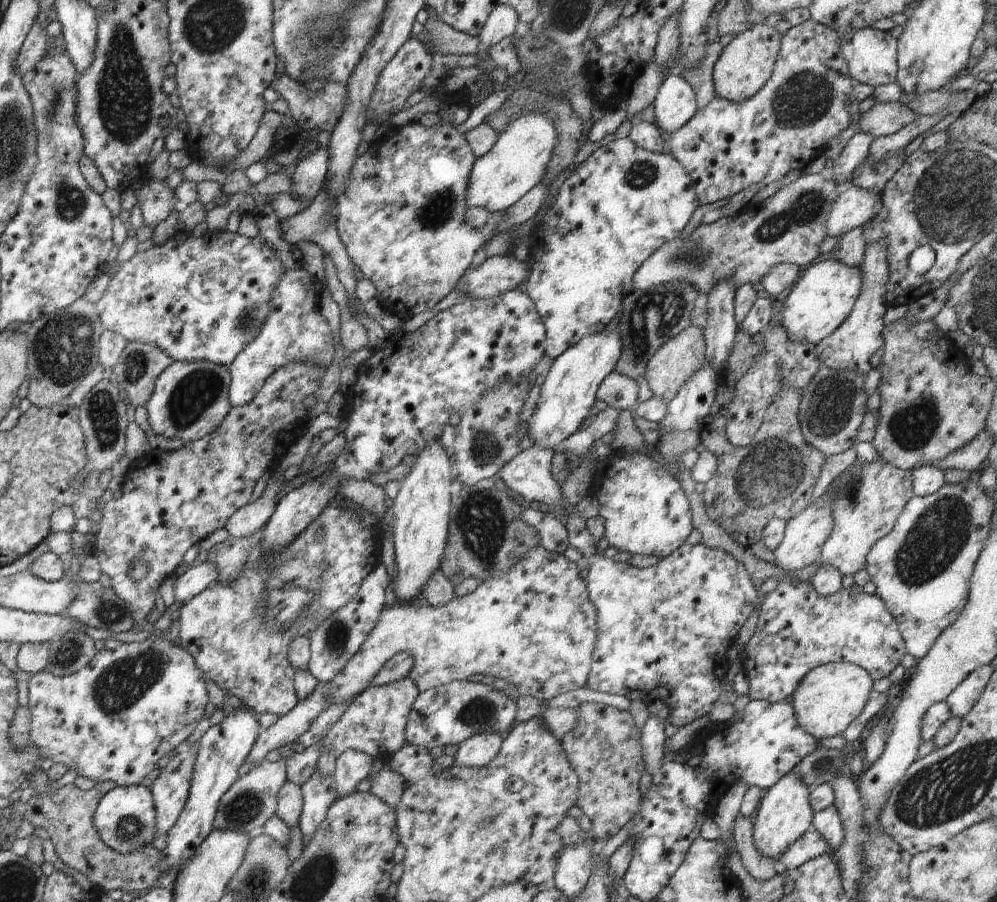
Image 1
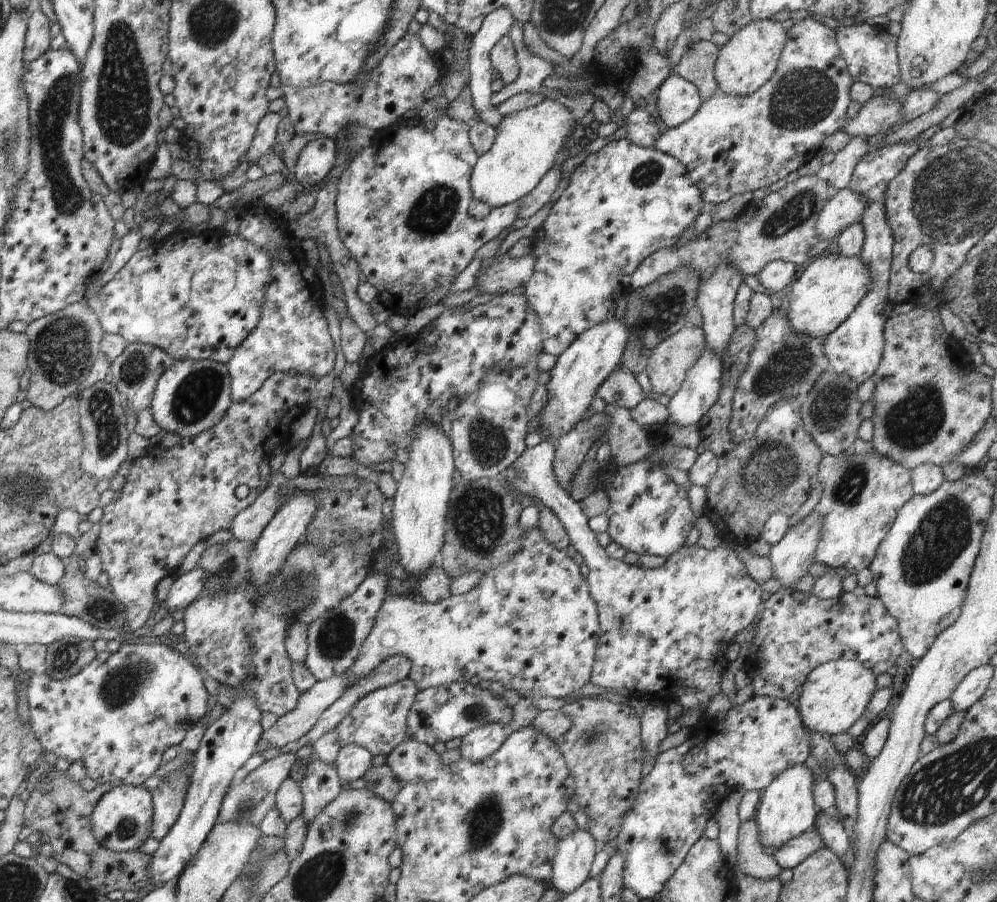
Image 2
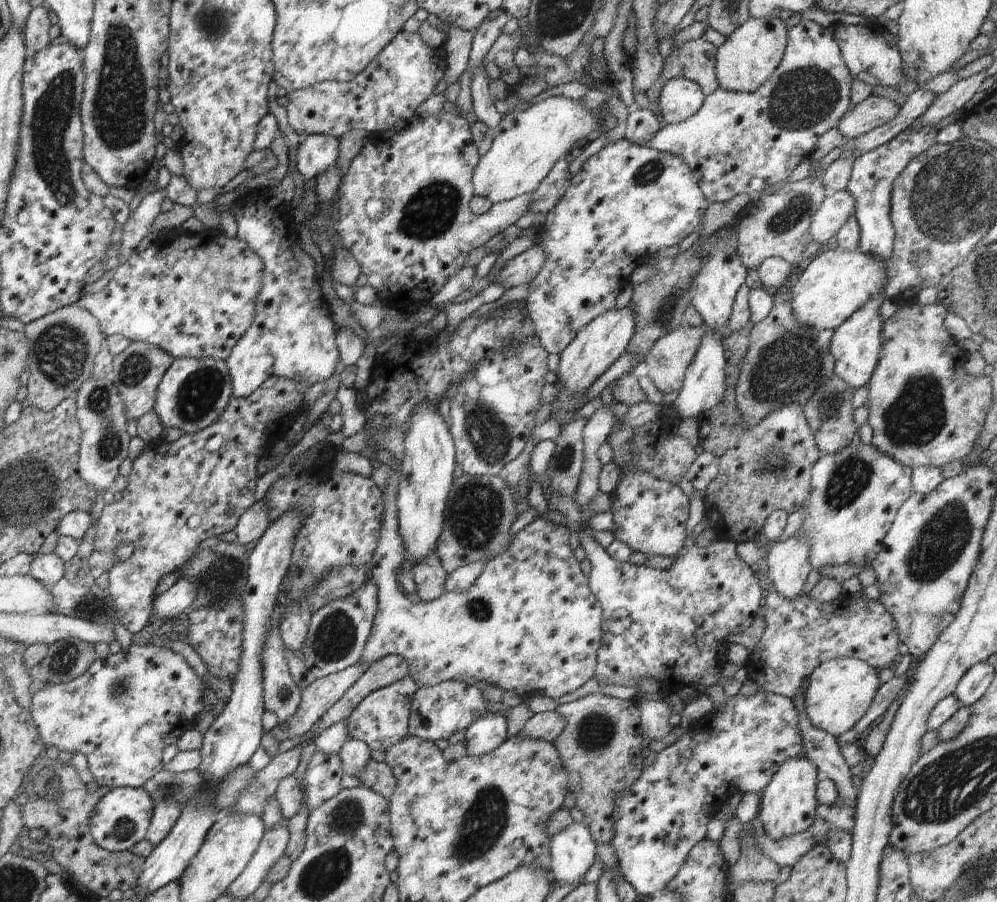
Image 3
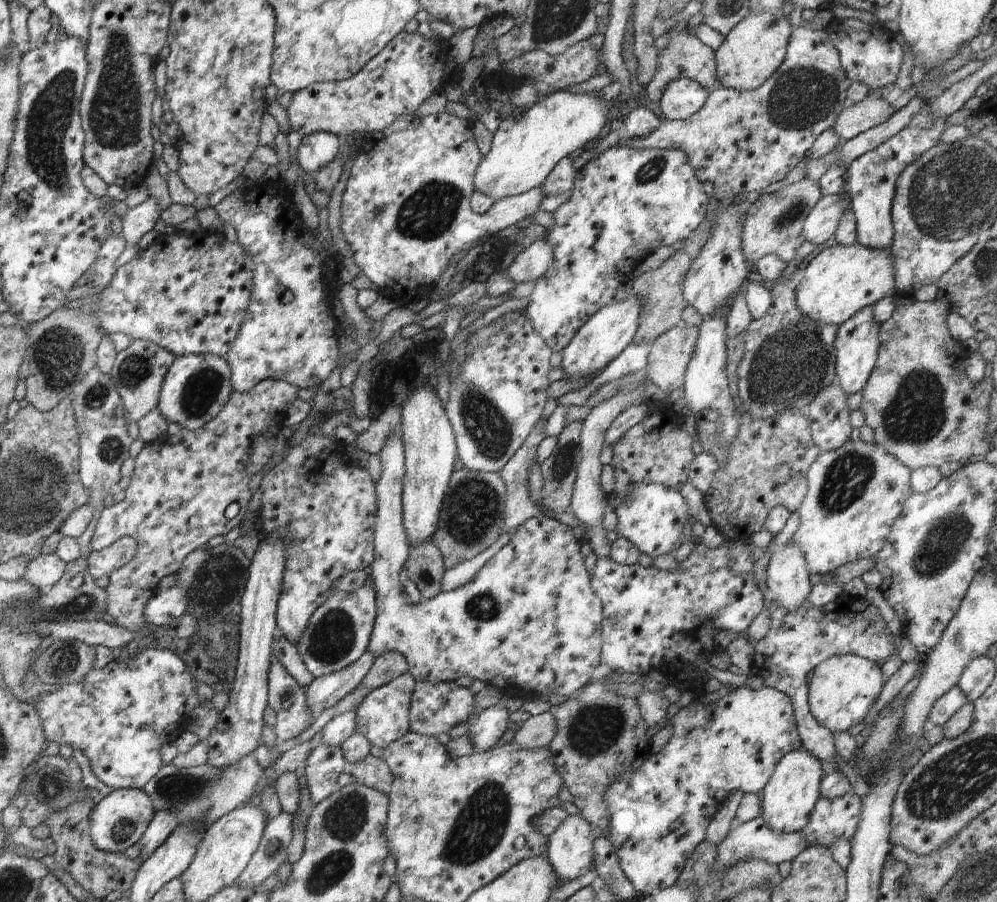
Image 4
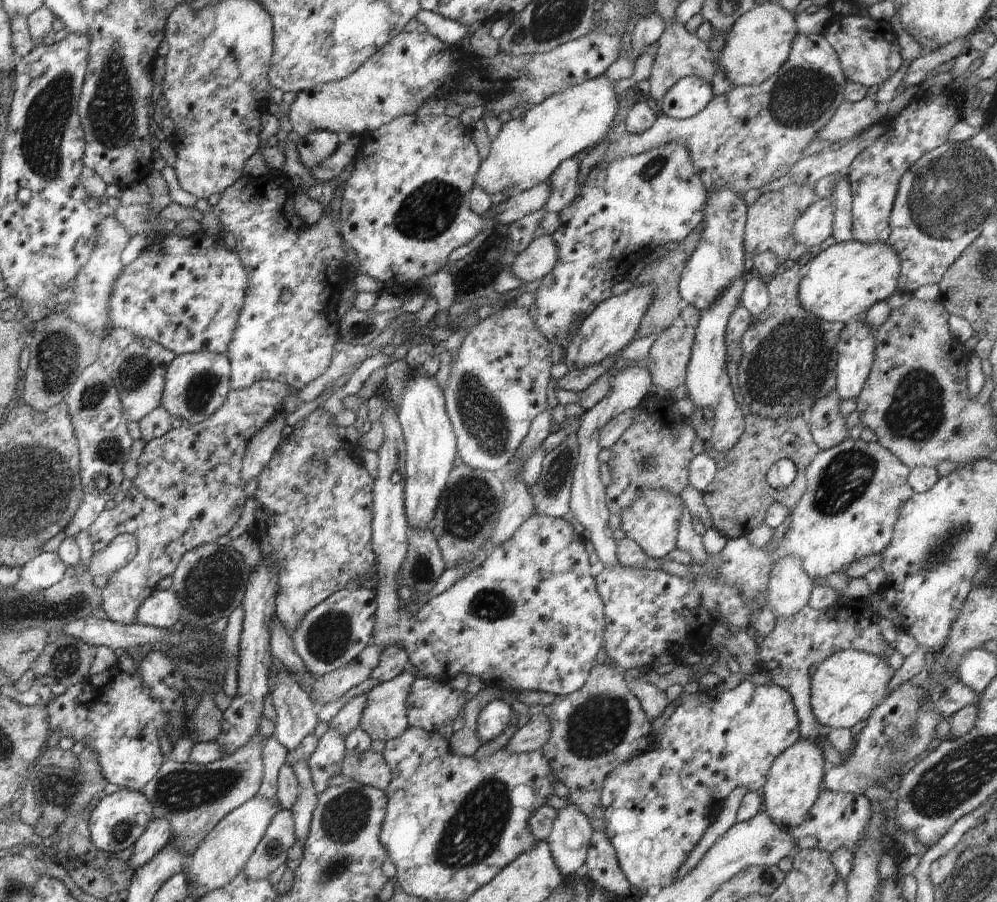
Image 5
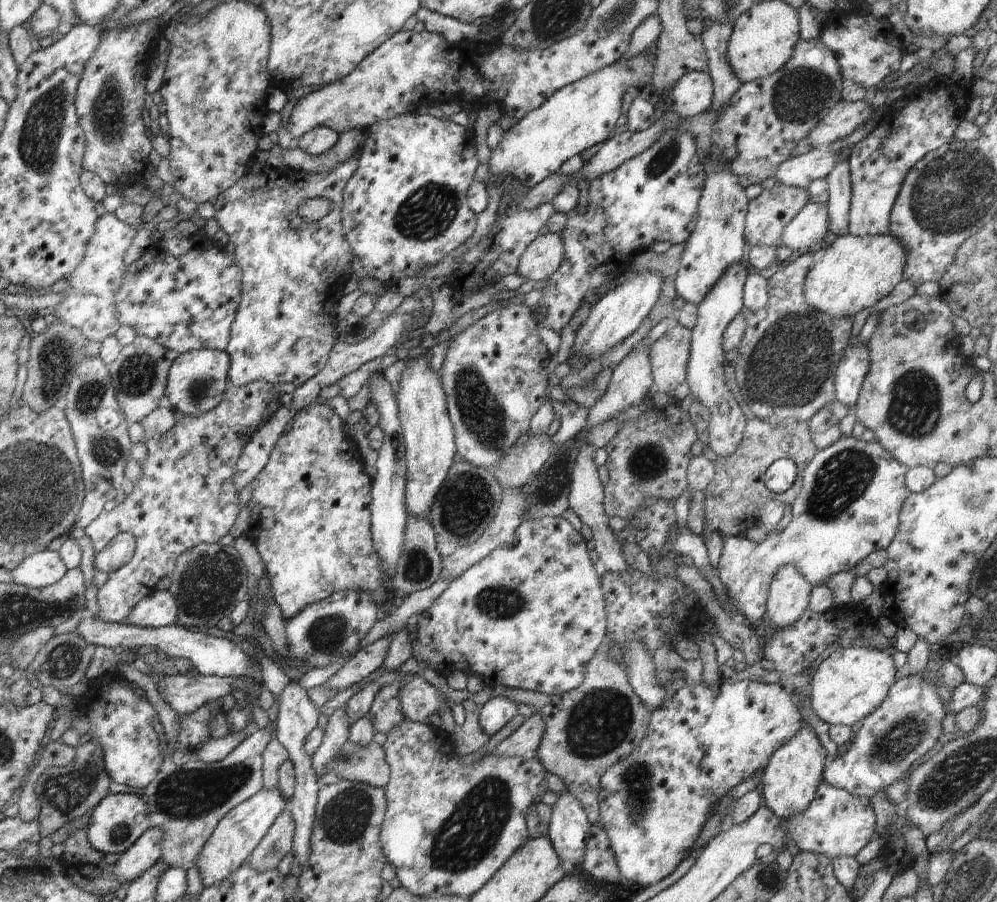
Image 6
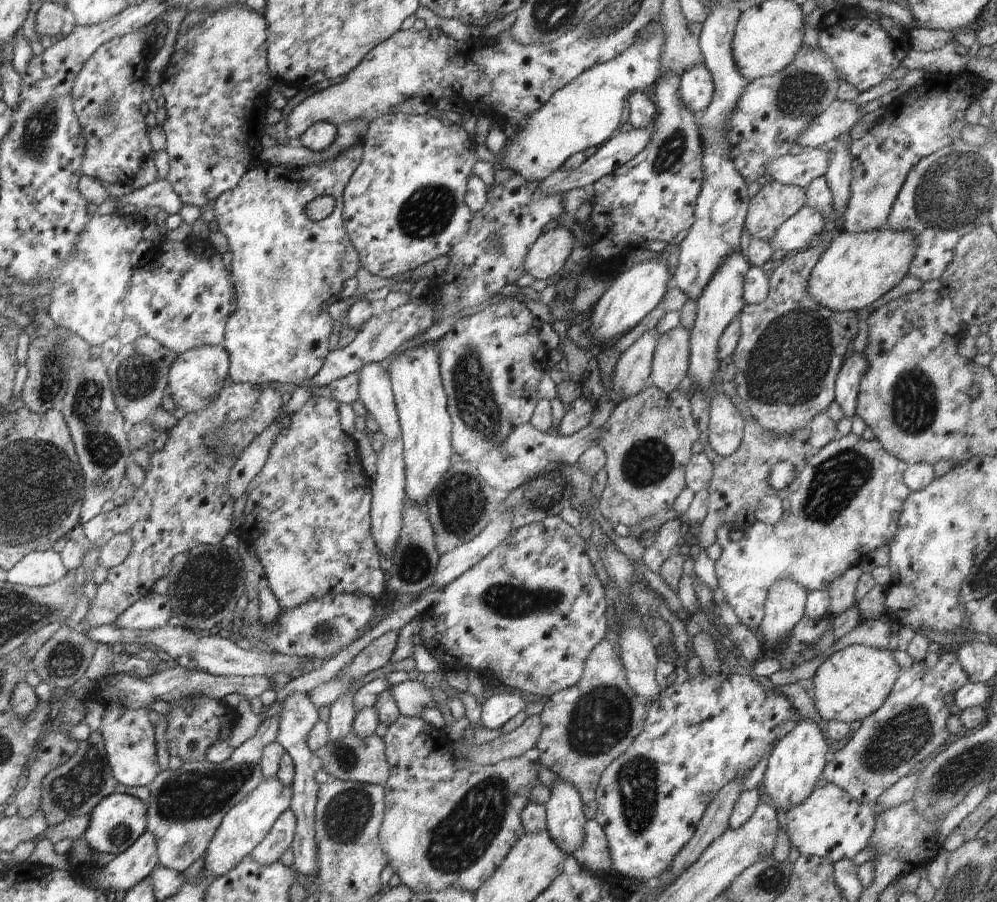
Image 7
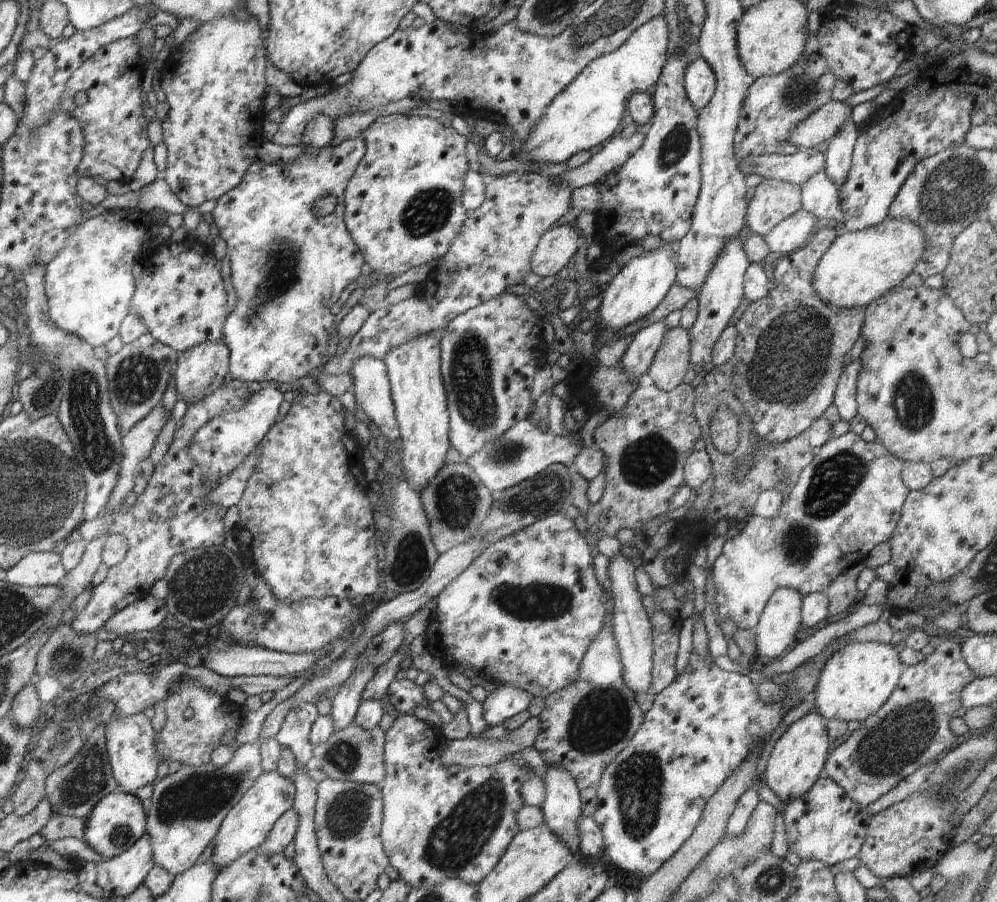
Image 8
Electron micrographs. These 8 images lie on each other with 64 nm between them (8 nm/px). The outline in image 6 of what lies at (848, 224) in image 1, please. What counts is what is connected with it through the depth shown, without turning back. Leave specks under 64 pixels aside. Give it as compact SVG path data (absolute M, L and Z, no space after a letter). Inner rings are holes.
M809 202L786 224L782 230L782 242L798 253L808 252L808 248L822 242L829 233L827 204Z

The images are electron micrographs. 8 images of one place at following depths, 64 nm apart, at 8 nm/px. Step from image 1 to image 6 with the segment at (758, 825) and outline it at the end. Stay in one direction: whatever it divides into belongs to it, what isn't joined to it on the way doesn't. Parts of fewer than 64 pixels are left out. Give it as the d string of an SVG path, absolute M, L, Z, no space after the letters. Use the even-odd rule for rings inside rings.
M804 724L794 738L790 738L784 746L774 752L770 764L763 771L759 786L763 804L779 819L788 820L790 816L804 812L814 800L818 785L823 781L827 761L826 750L818 741L814 729L809 724Z

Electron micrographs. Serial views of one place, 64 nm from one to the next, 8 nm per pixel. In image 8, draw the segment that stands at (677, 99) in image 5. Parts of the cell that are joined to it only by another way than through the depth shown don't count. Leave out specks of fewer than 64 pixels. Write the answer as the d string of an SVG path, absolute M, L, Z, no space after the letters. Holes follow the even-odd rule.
M702 57L691 62L685 70L684 94L694 106L694 110L701 111L710 102L716 92L716 77L708 62Z

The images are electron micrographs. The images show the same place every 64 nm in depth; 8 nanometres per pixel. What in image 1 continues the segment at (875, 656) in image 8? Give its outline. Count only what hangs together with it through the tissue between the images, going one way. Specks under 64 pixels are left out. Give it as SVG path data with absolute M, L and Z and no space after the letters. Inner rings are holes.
M835 662L813 668L802 678L791 694L789 703L798 724L816 740L837 736L860 716L872 697L874 681L861 666L849 662Z

